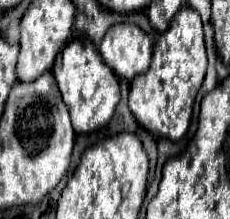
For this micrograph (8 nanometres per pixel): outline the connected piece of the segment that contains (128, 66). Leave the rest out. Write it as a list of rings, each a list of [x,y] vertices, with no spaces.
[[[115,24],[107,30],[99,54],[123,80],[149,70],[151,38],[135,24]]]

